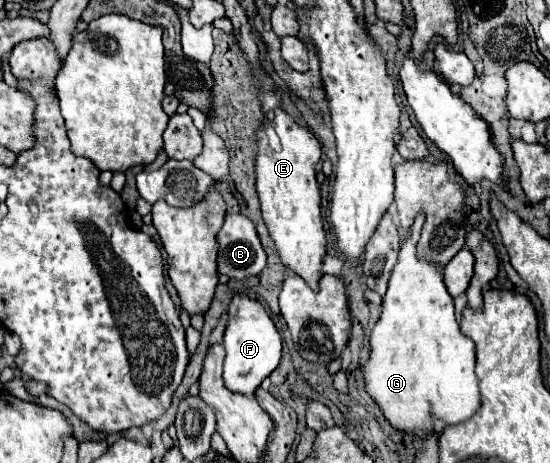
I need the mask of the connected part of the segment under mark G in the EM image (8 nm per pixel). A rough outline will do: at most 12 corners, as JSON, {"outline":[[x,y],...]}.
{"outline":[[398,250],[366,388],[428,436],[480,408],[474,342],[438,264]]}

